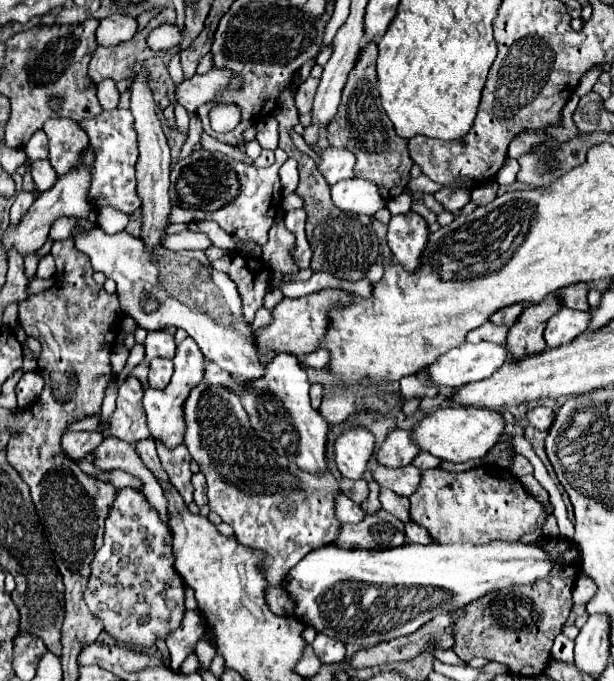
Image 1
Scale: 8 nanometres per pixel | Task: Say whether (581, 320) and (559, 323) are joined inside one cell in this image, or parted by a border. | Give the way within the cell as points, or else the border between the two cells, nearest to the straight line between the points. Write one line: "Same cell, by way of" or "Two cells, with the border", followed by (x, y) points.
Same cell, by way of (570, 319)

